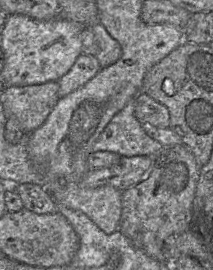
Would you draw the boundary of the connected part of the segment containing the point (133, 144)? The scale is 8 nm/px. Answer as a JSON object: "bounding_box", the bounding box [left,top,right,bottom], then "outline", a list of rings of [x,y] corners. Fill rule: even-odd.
{"bounding_box":[92,99,164,157],"outline":[[[135,99],[130,100],[106,125],[92,146],[92,152],[109,151],[121,157],[154,157],[164,148],[143,129],[134,114]]]}

